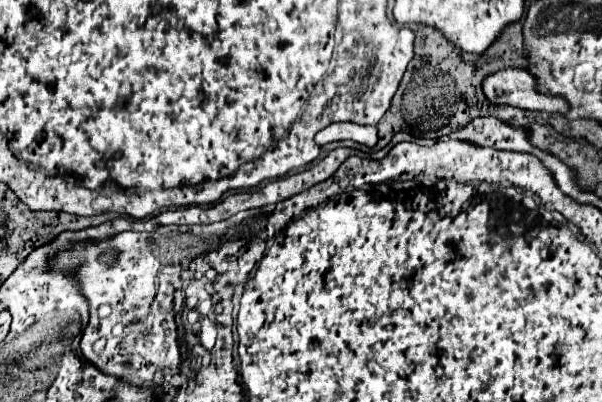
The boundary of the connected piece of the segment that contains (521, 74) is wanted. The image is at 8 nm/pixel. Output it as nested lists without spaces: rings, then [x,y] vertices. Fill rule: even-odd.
[[[501,69],[483,79],[483,93],[493,105],[511,105],[529,111],[565,113],[567,103],[561,97],[537,91],[537,79],[525,69]]]

